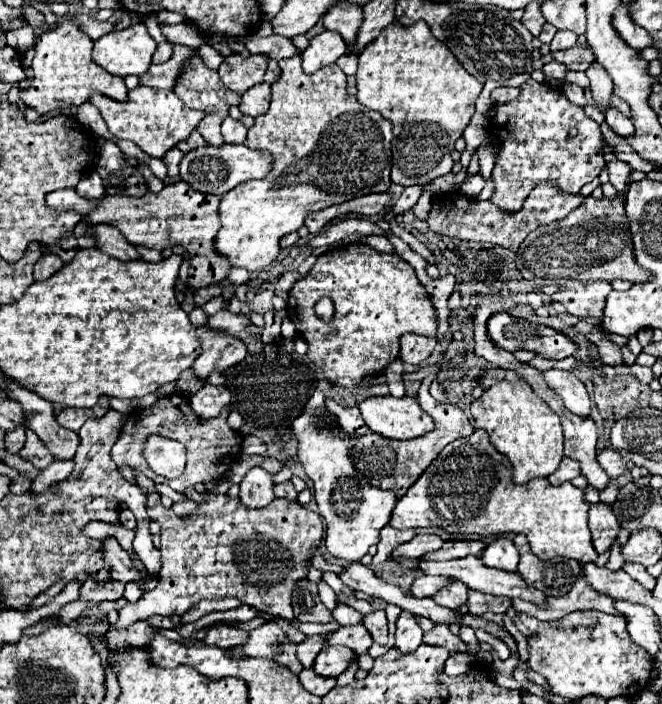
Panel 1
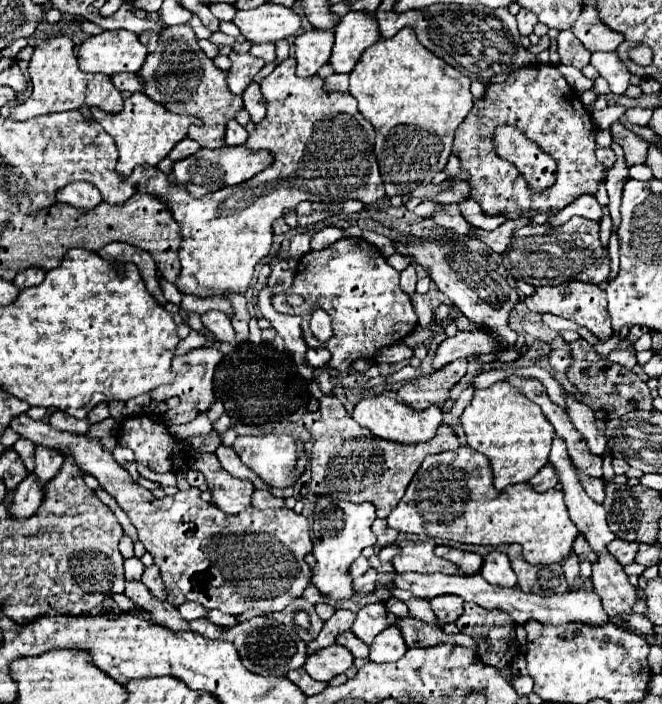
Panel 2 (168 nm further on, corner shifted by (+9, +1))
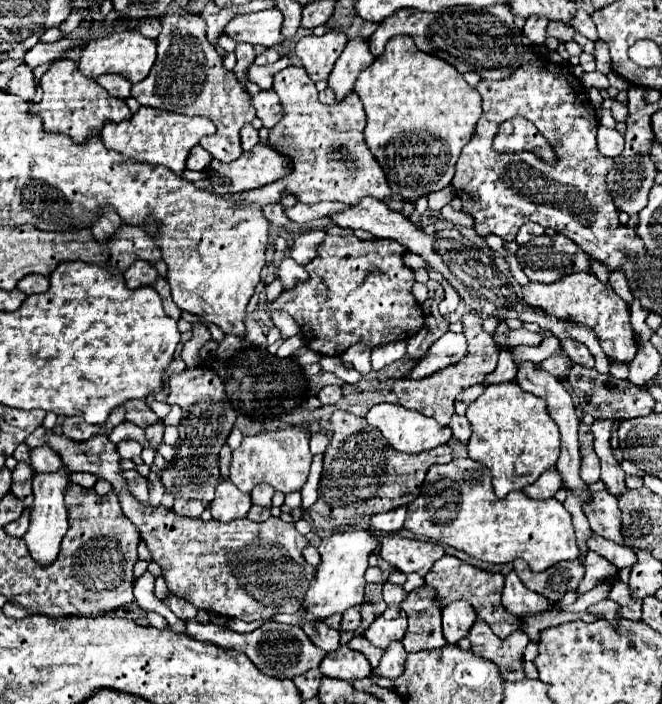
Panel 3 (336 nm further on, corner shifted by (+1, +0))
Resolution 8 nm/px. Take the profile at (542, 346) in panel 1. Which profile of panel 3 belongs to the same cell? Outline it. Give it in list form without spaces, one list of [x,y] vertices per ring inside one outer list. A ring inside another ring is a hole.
[[[448,331],[430,347],[430,351],[418,361],[418,365],[406,377],[410,377],[410,379],[428,377],[436,371],[442,371],[442,369],[458,363],[460,359],[464,359],[464,355],[468,355],[466,337],[462,333]]]

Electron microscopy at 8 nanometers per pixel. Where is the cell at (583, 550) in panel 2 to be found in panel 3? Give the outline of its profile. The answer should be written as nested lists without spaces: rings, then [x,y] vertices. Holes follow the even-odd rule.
[[[588,551],[588,553],[586,553],[582,565],[584,565],[586,573],[584,573],[584,579],[582,579],[580,585],[578,585],[578,593],[586,593],[586,591],[590,591],[598,581],[612,579],[612,577],[618,573],[618,569],[616,569],[610,561],[598,557],[594,551]]]

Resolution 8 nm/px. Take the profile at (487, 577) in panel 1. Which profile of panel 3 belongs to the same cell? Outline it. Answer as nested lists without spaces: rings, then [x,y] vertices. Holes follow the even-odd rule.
[[[396,535],[378,537],[378,541],[378,553],[402,573],[418,573],[424,577],[428,573],[428,565],[444,555],[444,549],[430,541],[404,539]]]

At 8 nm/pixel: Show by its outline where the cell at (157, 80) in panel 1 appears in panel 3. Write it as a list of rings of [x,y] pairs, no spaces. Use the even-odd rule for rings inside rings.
[[[100,75],[96,79],[102,87],[106,87],[106,91],[114,97],[120,99],[128,99],[130,91],[132,91],[132,83],[128,79],[122,79],[122,75]]]

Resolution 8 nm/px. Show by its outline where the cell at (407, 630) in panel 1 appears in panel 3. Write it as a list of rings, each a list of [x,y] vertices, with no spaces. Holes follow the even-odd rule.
[[[402,641],[390,643],[390,647],[386,647],[380,665],[374,669],[376,675],[394,679],[404,671],[404,659],[406,659],[406,649],[402,647]]]

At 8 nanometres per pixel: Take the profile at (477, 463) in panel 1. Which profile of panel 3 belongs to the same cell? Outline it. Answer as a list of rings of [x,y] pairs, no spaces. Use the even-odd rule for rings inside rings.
[[[470,457],[428,469],[418,499],[408,505],[404,527],[416,537],[434,539],[482,561],[508,563],[520,557],[534,571],[578,557],[570,513],[558,499],[536,501],[522,491],[498,499],[490,483],[490,469]]]

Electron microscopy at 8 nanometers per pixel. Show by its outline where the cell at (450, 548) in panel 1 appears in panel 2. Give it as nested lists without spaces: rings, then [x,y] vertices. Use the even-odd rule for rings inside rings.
[[[436,546],[434,554],[438,554],[438,558],[446,558],[446,560],[454,562],[458,566],[458,570],[462,570],[462,576],[474,576],[482,568],[482,556],[472,554],[472,552],[462,552],[462,550],[456,550],[450,546]]]

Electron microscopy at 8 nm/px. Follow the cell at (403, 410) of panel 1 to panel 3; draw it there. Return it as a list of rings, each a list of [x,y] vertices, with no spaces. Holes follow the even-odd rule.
[[[378,403],[374,405],[368,415],[366,415],[366,421],[380,429],[382,435],[388,439],[388,443],[396,449],[396,451],[402,451],[402,453],[420,453],[420,451],[428,451],[428,449],[434,449],[442,443],[448,443],[450,437],[452,437],[452,431],[450,427],[444,427],[440,425],[438,421],[418,413],[418,411],[410,411],[410,409],[404,409],[402,405],[392,405],[392,403]]]

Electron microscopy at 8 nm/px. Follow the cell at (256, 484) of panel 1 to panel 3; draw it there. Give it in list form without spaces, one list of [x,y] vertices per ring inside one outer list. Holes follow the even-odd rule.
[[[220,477],[220,483],[216,485],[216,497],[210,503],[212,517],[218,521],[232,521],[246,517],[252,507],[250,493],[242,493],[230,479]]]

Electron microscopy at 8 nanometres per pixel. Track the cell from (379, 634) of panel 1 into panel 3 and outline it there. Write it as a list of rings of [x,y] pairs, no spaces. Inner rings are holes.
[[[388,607],[382,615],[374,619],[374,623],[364,631],[364,637],[376,645],[386,649],[390,641],[400,641],[406,631],[406,613],[400,607]]]

